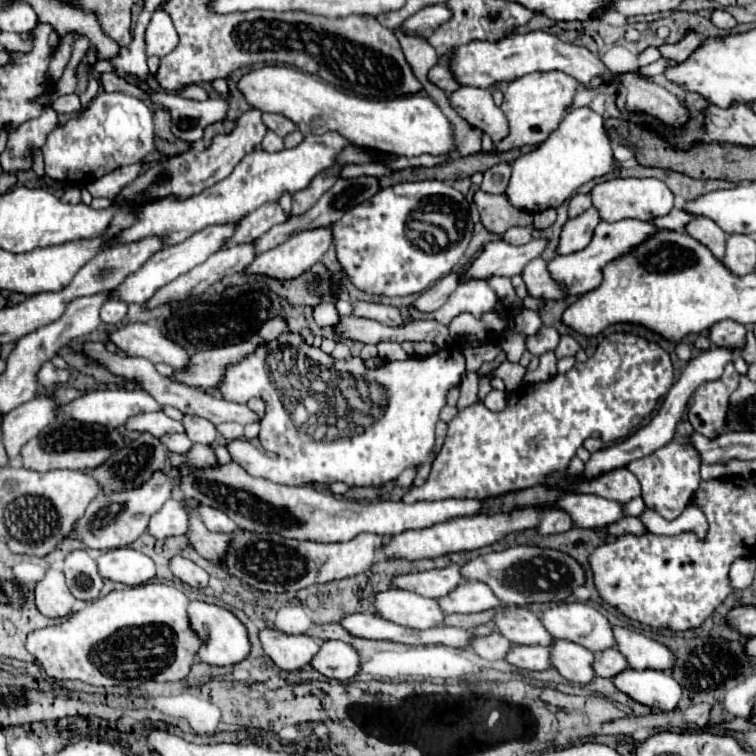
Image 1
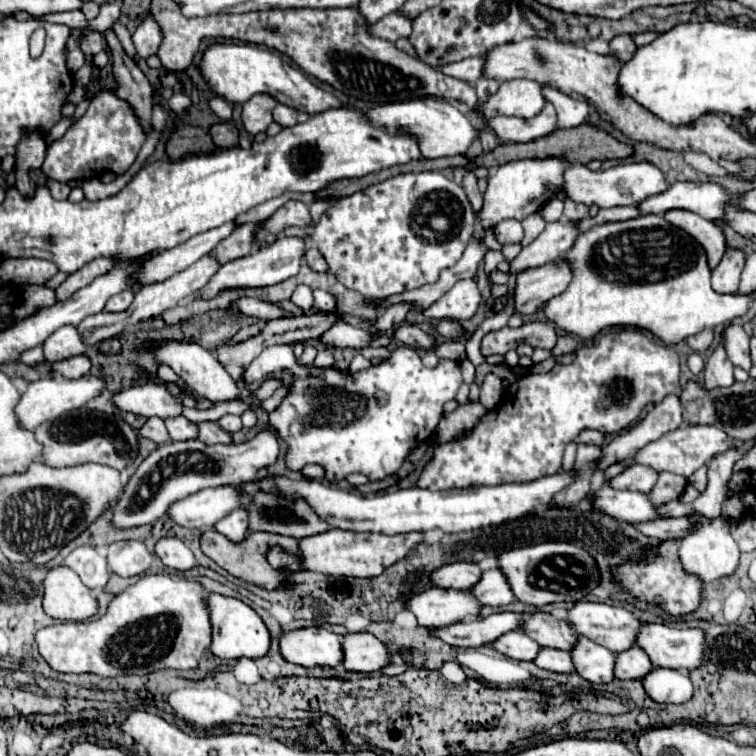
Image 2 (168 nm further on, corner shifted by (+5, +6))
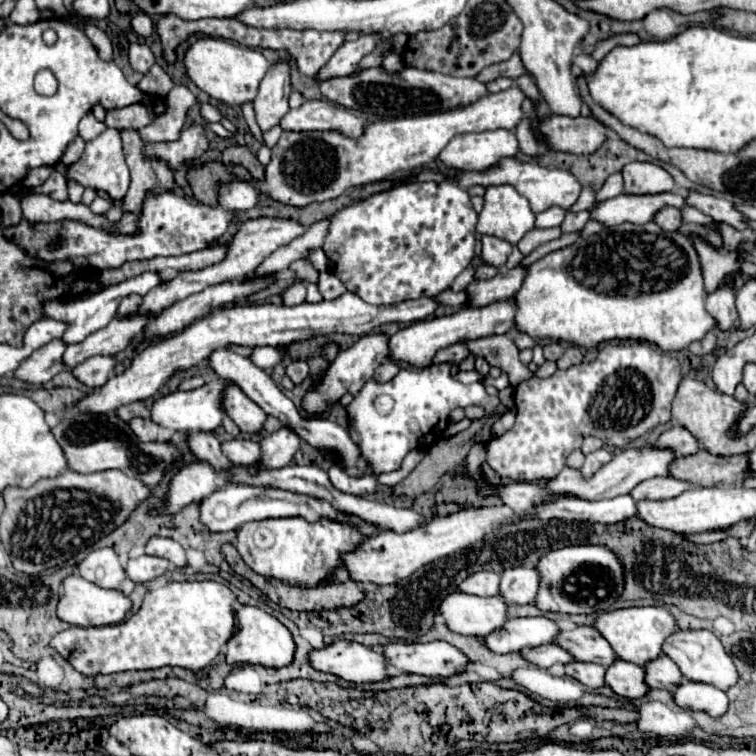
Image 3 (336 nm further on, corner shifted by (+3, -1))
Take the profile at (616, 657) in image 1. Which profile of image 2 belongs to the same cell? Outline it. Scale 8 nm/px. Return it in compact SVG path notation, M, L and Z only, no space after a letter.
M627 649L627 653L615 655L615 677L617 679L641 679L651 671L651 661L643 649Z

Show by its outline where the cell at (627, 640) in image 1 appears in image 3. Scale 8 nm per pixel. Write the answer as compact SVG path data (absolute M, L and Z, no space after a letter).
M679 630L665 640L663 652L681 668L687 680L705 682L721 690L729 690L739 680L733 658L725 652L721 640L711 630Z

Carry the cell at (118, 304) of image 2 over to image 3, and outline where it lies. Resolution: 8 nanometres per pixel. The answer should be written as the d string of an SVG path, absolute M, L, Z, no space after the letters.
M129 294L127 298L123 298L121 300L121 304L119 304L119 314L123 314L123 316L127 316L127 314L133 314L137 308L139 308L139 304L141 304L141 296L137 296L137 294Z

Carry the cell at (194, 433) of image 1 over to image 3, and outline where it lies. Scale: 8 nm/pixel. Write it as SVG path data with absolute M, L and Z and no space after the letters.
M233 438L223 444L223 452L231 462L235 462L239 466L257 468L261 464L261 446L259 446L259 442L253 442L253 440Z

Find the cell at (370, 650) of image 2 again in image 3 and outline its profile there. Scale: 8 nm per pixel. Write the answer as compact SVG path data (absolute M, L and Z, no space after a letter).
M433 640L427 644L387 644L383 648L391 666L407 674L423 674L433 678L449 678L461 674L469 656L457 646L445 640Z

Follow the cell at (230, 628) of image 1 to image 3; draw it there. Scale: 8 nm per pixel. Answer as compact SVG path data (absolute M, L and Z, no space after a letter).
M239 606L237 608L239 632L227 642L227 662L229 664L259 664L265 668L281 668L293 662L295 642L285 624L281 624L275 616L255 608L255 606Z

